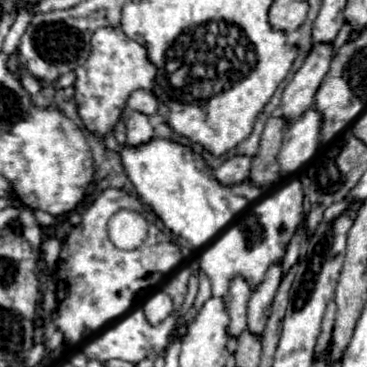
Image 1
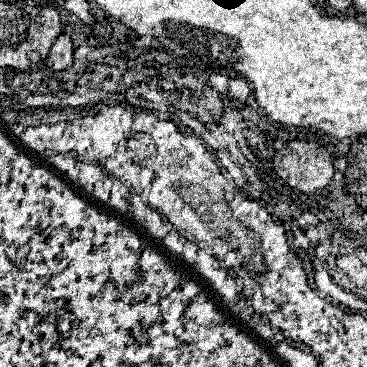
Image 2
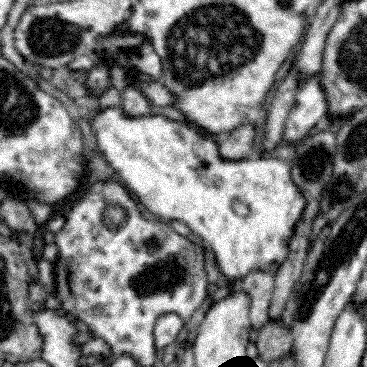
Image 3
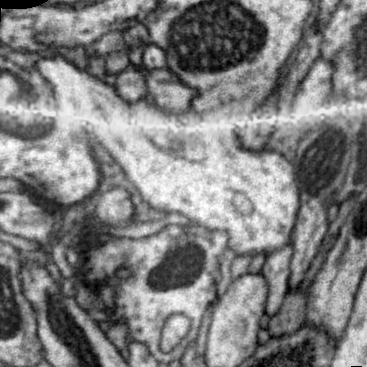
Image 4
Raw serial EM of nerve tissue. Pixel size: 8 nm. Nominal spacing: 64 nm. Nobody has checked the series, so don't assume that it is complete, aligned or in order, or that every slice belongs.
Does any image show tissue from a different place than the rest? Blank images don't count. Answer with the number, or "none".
2

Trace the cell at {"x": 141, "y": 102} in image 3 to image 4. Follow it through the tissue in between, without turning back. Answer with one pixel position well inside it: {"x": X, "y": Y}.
{"x": 132, "y": 84}

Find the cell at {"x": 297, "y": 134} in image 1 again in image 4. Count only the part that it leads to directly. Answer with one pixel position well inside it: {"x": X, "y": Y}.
{"x": 318, "y": 87}

